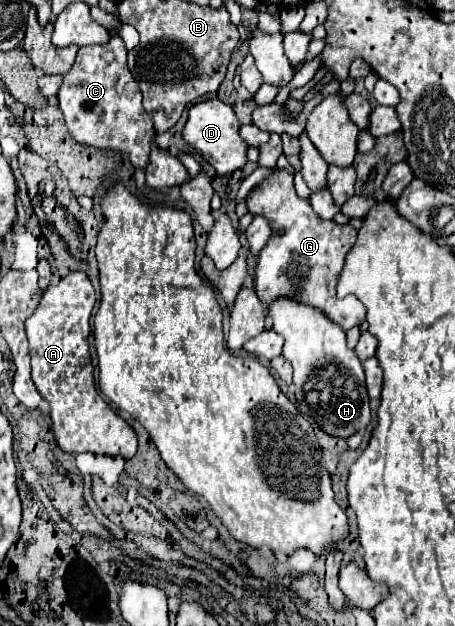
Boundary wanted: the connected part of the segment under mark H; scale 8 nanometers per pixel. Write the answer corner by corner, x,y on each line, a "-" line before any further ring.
276,298
268,306
274,330
284,336
282,356
294,368
296,402
300,412
320,424
320,428
338,438
348,438
370,422
368,392
364,384
362,362
354,350
346,348
346,332
330,318
304,302

